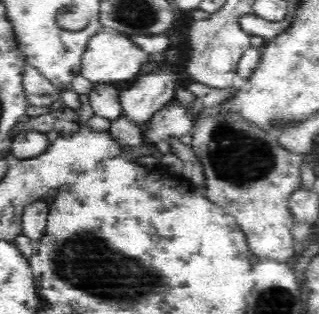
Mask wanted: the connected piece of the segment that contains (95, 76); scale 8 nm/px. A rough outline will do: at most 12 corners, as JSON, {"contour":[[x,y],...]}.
{"contour":[[104,28],[88,44],[82,77],[135,79],[150,55],[133,36]]}

